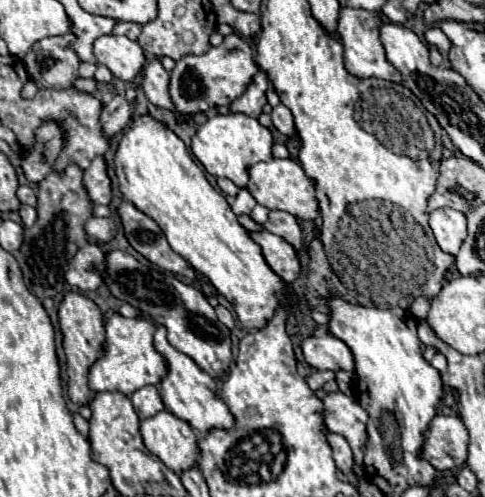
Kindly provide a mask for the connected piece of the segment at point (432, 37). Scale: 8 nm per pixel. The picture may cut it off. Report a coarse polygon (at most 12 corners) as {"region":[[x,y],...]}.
{"region":[[436,25],[426,29],[424,39],[440,53],[450,49],[444,37]]}

